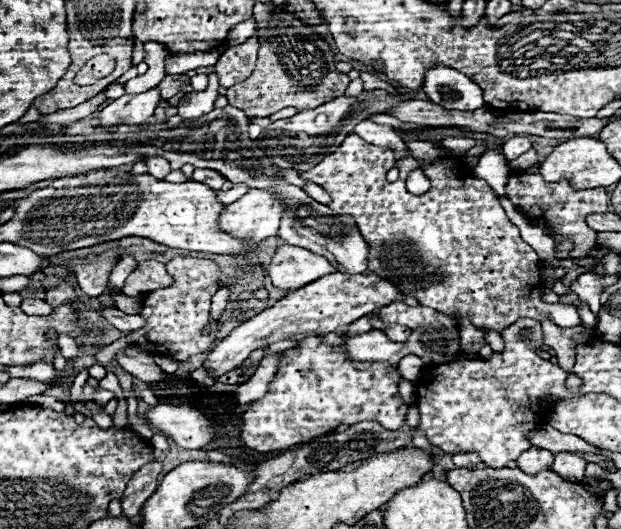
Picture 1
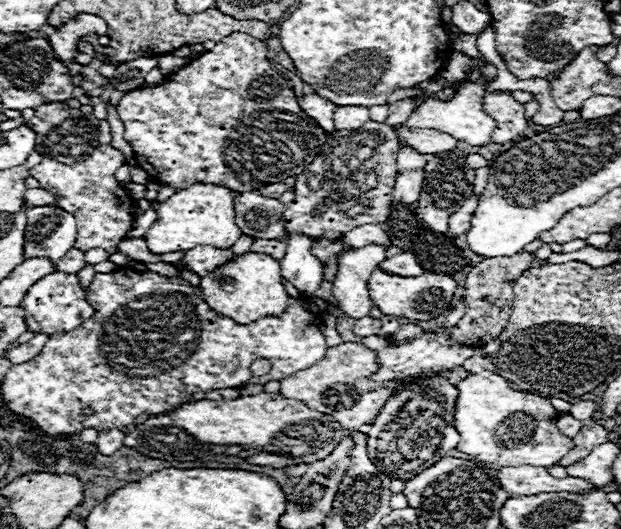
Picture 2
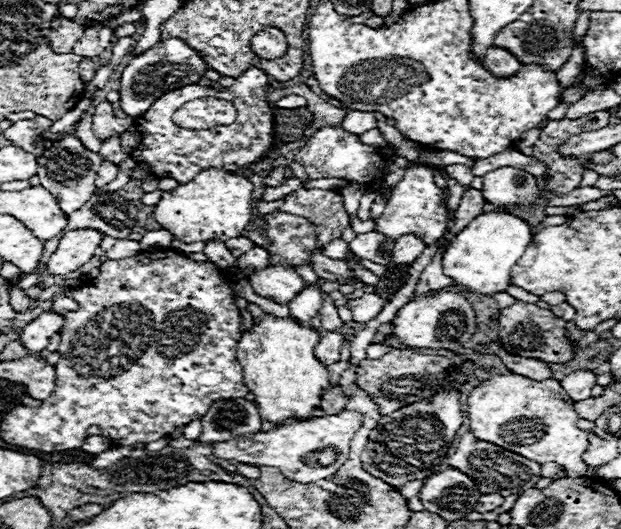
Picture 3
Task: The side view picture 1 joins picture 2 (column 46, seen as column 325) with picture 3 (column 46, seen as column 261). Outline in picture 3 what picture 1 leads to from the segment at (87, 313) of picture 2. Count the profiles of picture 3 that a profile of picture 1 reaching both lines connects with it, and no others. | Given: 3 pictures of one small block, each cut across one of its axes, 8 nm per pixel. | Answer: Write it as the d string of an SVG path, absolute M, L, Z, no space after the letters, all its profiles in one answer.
M44 312L38 318L34 318L22 332L20 342L28 352L42 352L48 344L50 338L62 328L64 318L56 312Z

